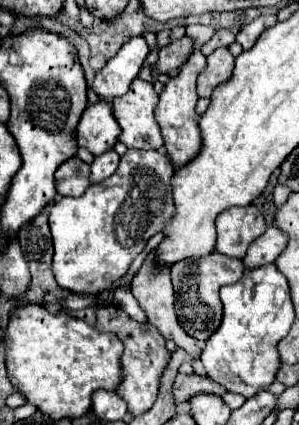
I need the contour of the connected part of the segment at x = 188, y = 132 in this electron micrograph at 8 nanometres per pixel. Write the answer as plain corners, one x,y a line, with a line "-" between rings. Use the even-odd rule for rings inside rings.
190,25
186,27
186,35
194,42
193,55
181,67
181,73
177,77
169,79
163,93
159,95
159,105
155,107
155,119
161,127
165,151
167,151
167,157
169,157
175,171
179,167
185,167
187,163
191,163
199,155
201,145
203,145
201,133
199,133
199,127
197,127
197,113
195,113
195,105
197,105
197,99
199,99
197,97
197,77
205,69
205,63
207,63
205,55
201,53
201,47
211,39
214,33
215,29
211,26

